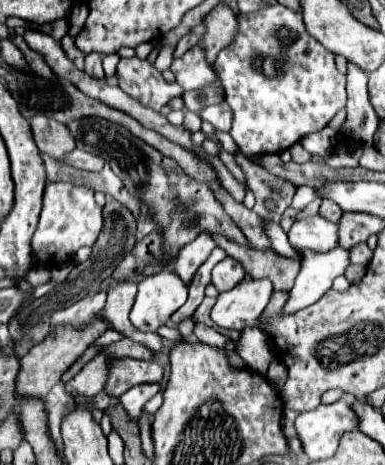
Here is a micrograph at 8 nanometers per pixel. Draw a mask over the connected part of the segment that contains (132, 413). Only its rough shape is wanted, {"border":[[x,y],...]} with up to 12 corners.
{"border":[[139,384],[119,396],[135,422],[143,406],[159,392],[159,384]]}

